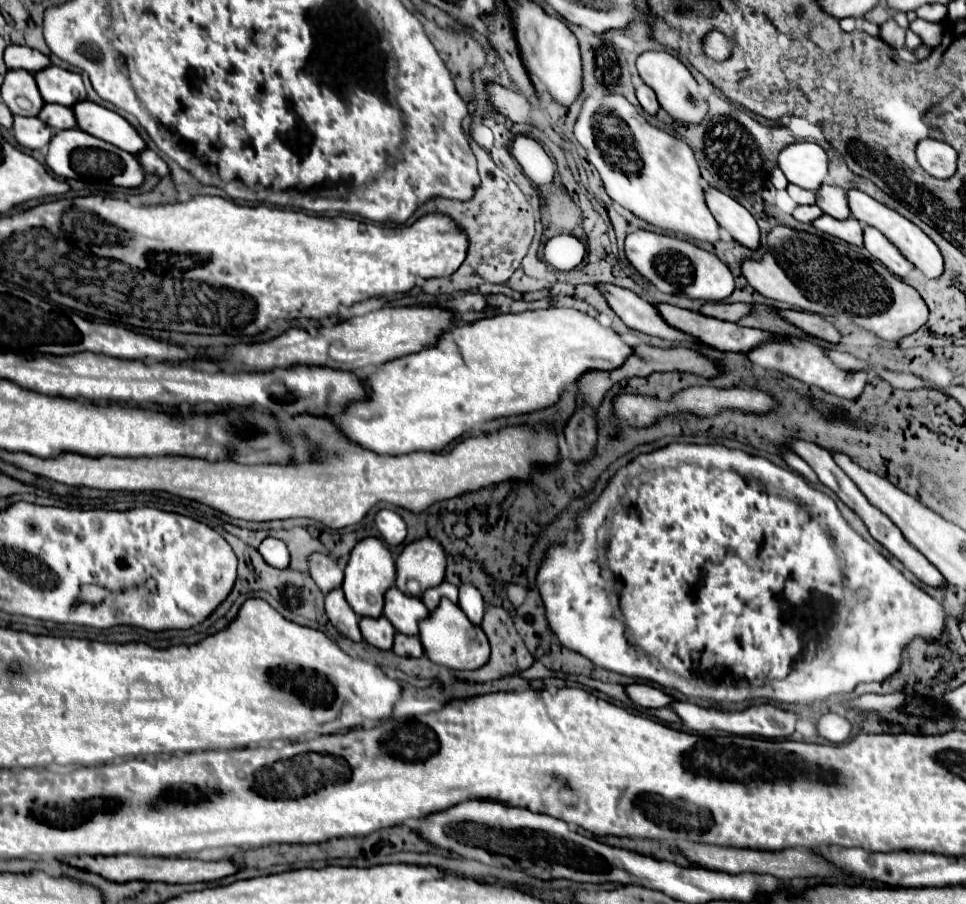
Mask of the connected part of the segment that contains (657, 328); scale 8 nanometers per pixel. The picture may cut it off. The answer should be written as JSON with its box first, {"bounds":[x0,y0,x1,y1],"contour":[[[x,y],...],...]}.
{"bounds":[600,285,704,347],"contour":[[[600,285],[600,287],[608,291],[610,307],[630,329],[636,329],[636,331],[642,331],[646,335],[654,335],[660,339],[676,341],[676,343],[688,343],[692,347],[704,347],[696,337],[684,335],[682,331],[668,327],[668,323],[664,323],[664,317],[656,311],[656,307],[640,299],[636,293],[616,287],[616,285]]]}

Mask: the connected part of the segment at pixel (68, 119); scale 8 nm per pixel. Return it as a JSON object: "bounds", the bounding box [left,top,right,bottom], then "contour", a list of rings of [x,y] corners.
{"bounds":[38,103,76,131],"contour":[[[46,103],[46,105],[44,105],[44,111],[40,111],[38,119],[44,121],[44,123],[48,123],[54,131],[76,127],[76,119],[74,119],[72,109],[60,107],[58,103],[54,103],[54,105],[52,105],[52,103]]]}

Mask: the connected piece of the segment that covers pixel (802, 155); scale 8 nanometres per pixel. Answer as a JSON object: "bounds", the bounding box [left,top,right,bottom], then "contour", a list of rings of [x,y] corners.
{"bounds":[778,143,828,191],"contour":[[[792,143],[778,155],[786,179],[808,191],[818,191],[828,177],[828,155],[816,143]]]}

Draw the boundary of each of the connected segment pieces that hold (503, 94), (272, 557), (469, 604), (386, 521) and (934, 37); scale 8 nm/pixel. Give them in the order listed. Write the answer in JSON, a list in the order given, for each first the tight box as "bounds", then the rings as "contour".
[{"bounds":[488,85,530,121],"contour":[[[490,85],[488,87],[490,95],[492,95],[492,103],[494,107],[504,113],[506,117],[510,117],[512,121],[530,121],[530,103],[524,95],[510,91],[502,85]]]},{"bounds":[258,537,288,569],"contour":[[[266,537],[260,547],[258,547],[260,555],[264,557],[264,561],[276,569],[284,569],[288,567],[288,549],[280,539],[274,537]]]},{"bounds":[458,583,486,625],"contour":[[[466,583],[466,585],[460,587],[458,605],[460,605],[460,609],[468,615],[468,619],[470,619],[472,623],[476,623],[476,625],[482,623],[482,617],[484,617],[484,609],[486,609],[486,605],[484,605],[484,599],[482,599],[480,591],[478,591],[474,585]]]},{"bounds":[376,509,406,545],"contour":[[[380,509],[376,513],[376,527],[380,531],[380,535],[390,543],[390,545],[398,545],[404,541],[406,537],[406,523],[402,521],[402,517],[396,511],[390,509]]]},{"bounds":[910,19,942,49],"contour":[[[916,19],[910,23],[910,29],[916,31],[922,37],[922,43],[930,49],[934,49],[942,39],[942,25],[940,23],[928,23],[926,19]]]}]

